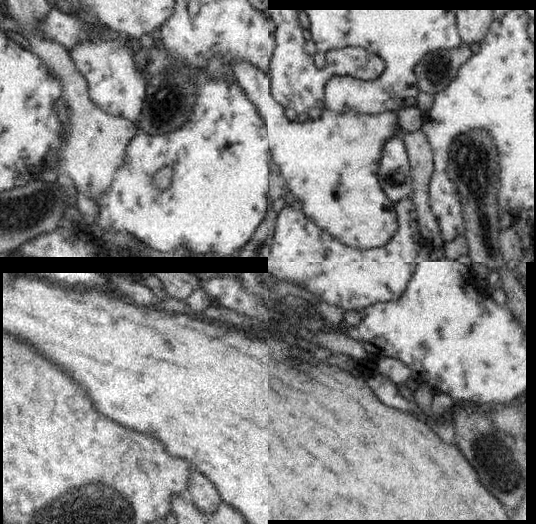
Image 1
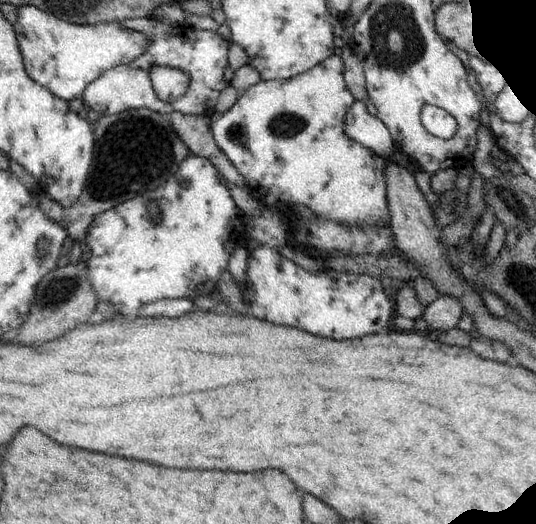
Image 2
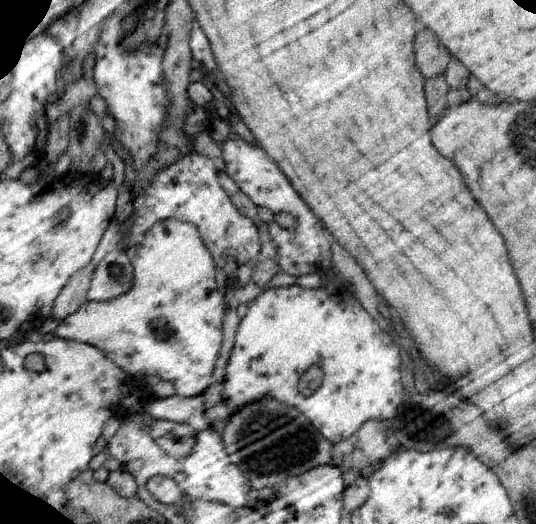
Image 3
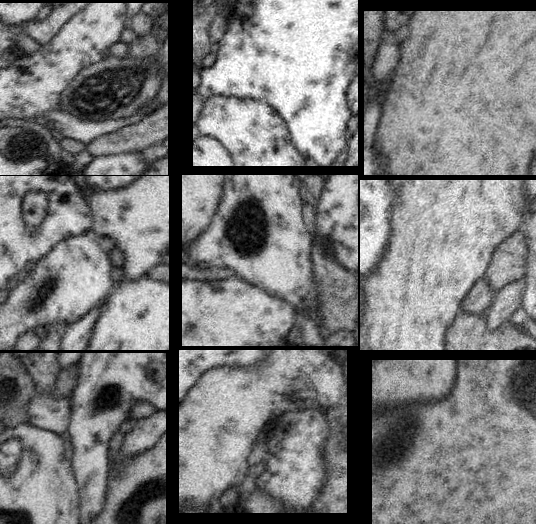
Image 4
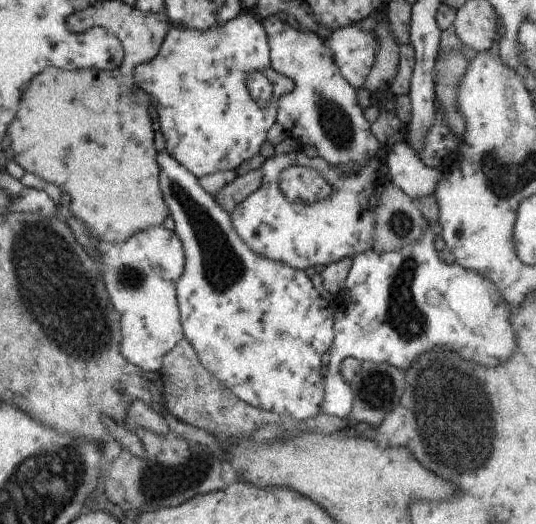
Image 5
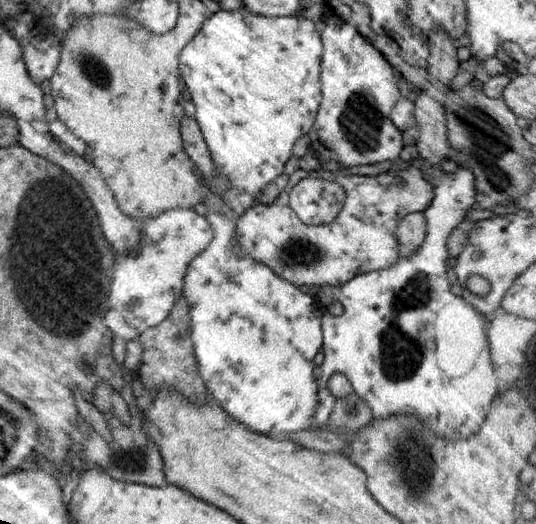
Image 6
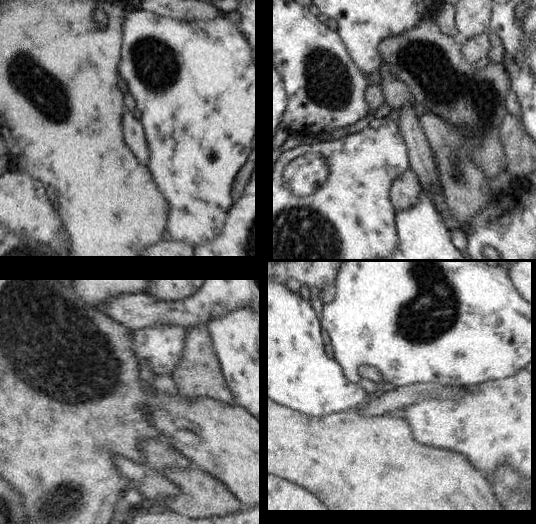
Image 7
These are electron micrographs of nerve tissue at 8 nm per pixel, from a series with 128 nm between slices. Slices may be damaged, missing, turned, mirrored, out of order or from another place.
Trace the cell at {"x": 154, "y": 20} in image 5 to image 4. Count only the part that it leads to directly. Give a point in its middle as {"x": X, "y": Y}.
{"x": 196, "y": 453}

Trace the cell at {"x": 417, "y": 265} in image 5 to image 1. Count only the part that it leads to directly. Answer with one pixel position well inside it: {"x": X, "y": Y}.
{"x": 455, "y": 339}

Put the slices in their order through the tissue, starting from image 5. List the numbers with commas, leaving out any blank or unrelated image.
5, 6, 7, 4, 1, 3, 2

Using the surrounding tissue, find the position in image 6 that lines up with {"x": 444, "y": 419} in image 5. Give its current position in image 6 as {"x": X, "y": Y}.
{"x": 398, "y": 460}

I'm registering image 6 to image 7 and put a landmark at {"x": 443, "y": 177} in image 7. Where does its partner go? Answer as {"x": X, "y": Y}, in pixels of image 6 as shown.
{"x": 467, "y": 212}

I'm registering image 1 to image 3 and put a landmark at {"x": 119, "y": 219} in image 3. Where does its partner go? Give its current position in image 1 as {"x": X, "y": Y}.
{"x": 426, "y": 230}

